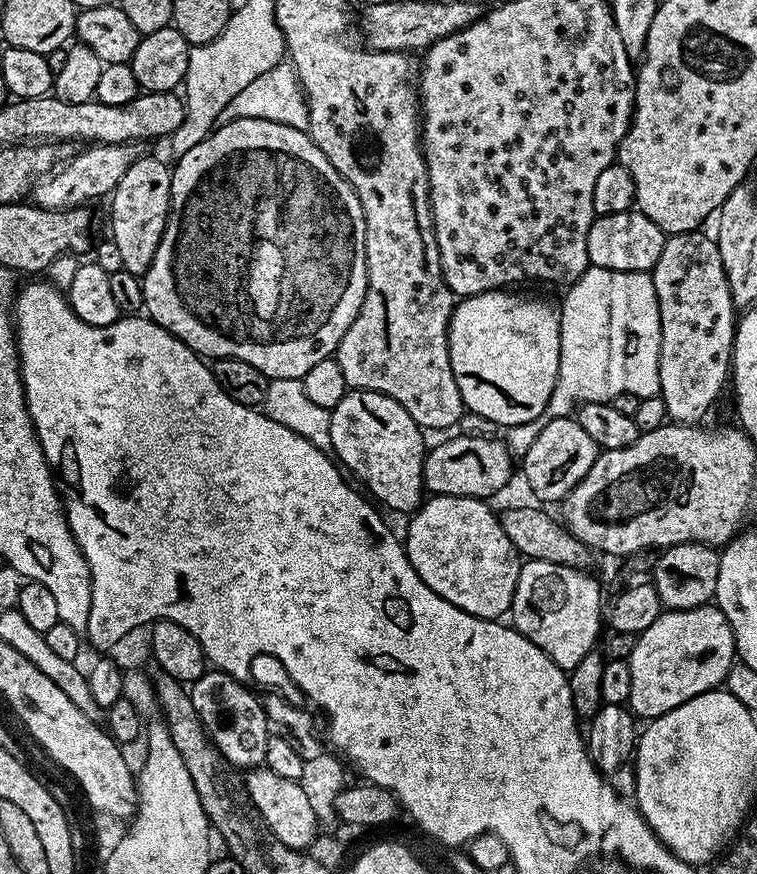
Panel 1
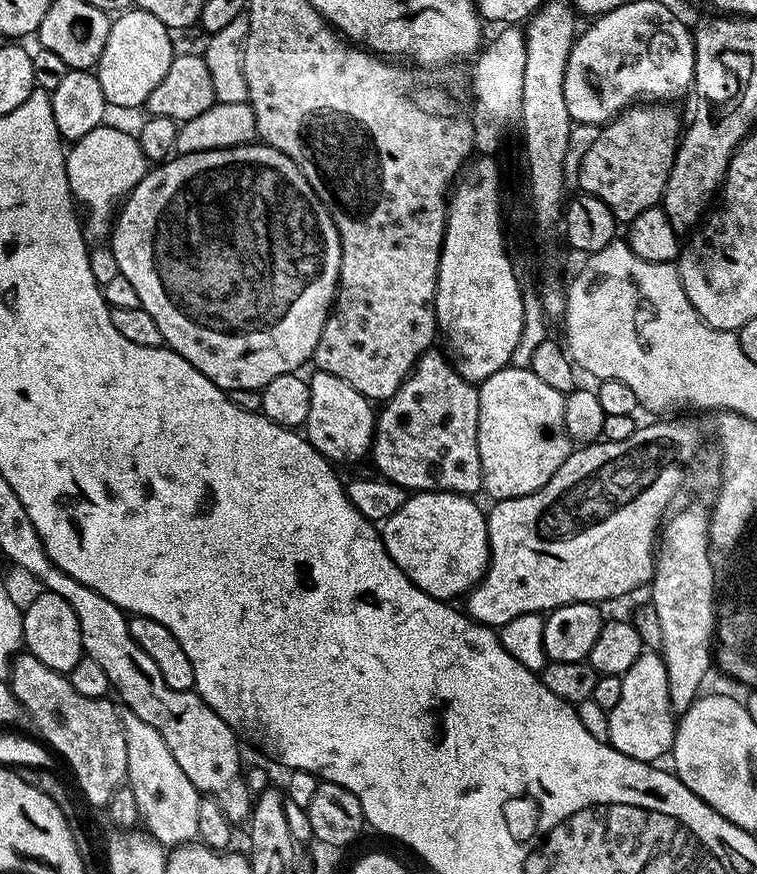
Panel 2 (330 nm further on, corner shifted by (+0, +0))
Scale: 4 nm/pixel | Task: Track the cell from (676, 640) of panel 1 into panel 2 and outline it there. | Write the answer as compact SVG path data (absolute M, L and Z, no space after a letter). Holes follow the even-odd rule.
M656 650L641 652L638 662L624 672L620 681L622 694L618 697L618 706L608 712L610 734L607 741L614 750L635 760L660 762L663 756L665 759L671 753L678 723L670 706L663 655Z

